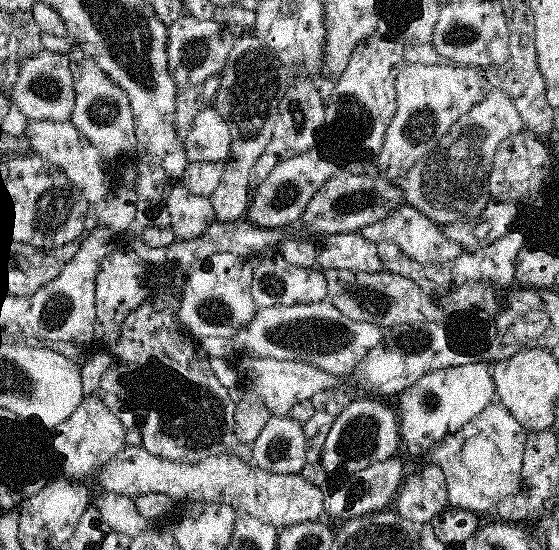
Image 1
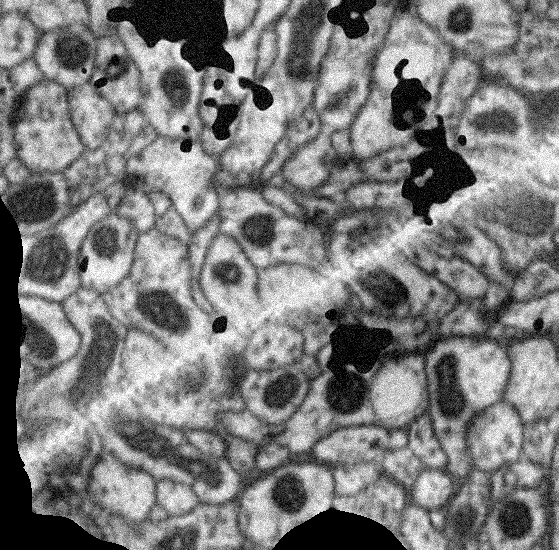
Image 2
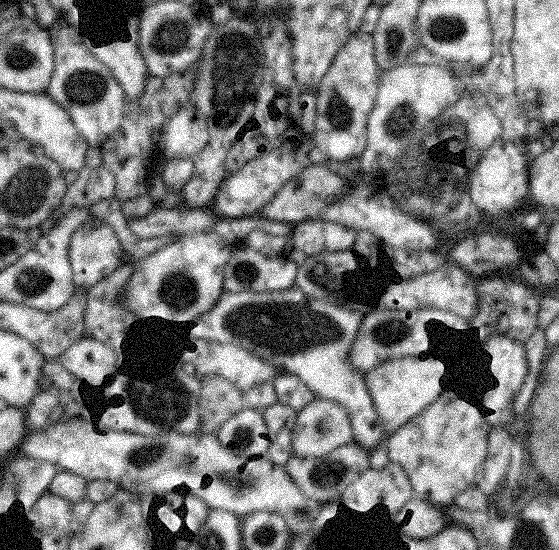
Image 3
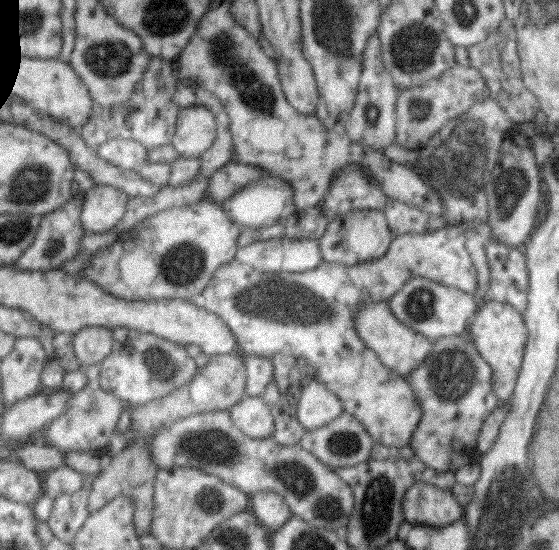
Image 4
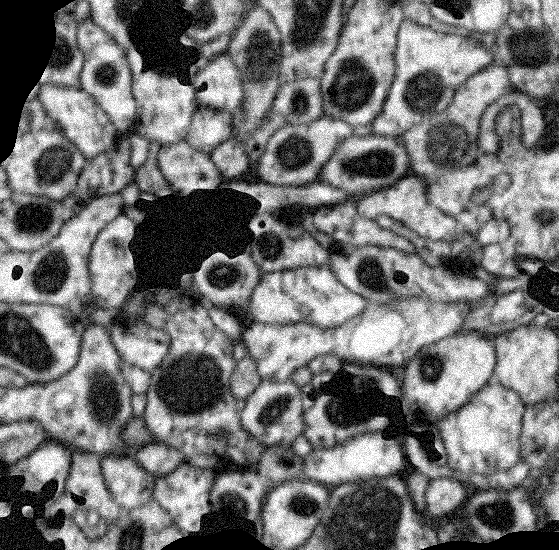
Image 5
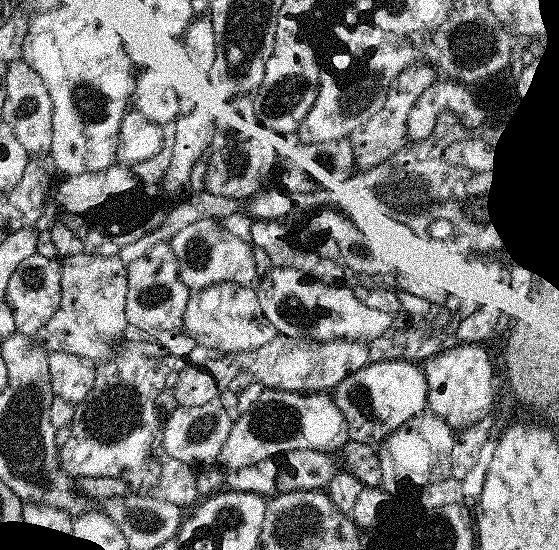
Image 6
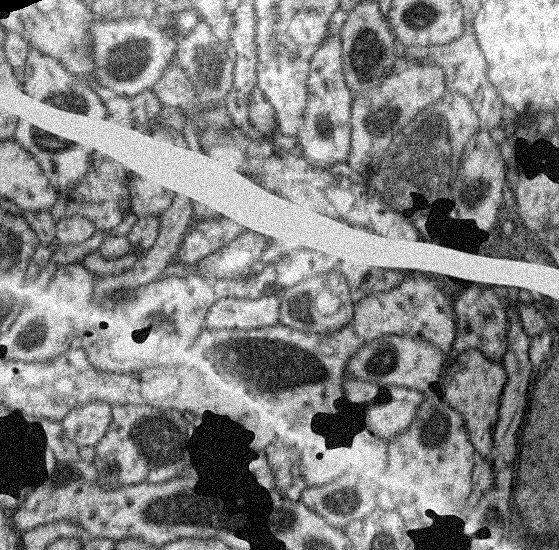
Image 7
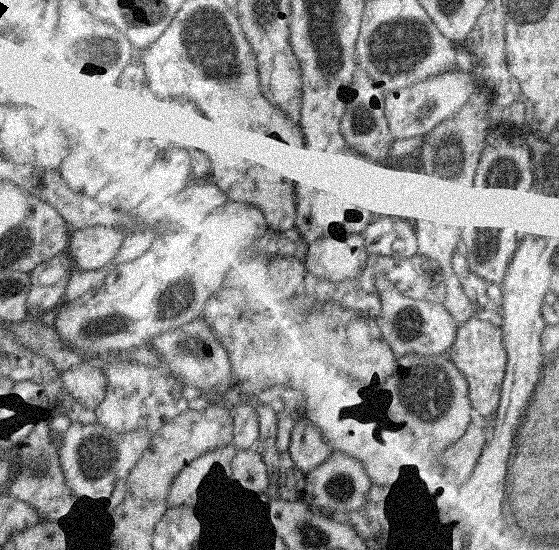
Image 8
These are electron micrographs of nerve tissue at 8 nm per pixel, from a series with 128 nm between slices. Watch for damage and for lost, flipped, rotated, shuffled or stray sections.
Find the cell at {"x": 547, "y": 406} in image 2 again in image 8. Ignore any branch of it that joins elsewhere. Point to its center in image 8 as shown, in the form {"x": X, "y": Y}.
{"x": 480, "y": 353}

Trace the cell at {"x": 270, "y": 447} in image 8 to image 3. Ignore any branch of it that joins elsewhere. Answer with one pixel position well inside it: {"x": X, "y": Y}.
{"x": 282, "y": 419}

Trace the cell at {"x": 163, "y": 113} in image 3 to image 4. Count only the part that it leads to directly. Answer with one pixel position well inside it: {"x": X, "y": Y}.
{"x": 151, "y": 116}

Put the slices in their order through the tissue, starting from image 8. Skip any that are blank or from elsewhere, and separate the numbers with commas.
8, 4, 7, 3, 1, 5, 6, 2

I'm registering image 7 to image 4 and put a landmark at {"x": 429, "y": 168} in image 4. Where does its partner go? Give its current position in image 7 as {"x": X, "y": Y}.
{"x": 396, "y": 188}

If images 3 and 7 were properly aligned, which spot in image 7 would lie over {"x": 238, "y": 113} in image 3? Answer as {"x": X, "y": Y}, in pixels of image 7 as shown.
{"x": 214, "y": 120}

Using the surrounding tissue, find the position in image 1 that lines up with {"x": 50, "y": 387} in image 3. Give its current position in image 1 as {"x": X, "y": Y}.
{"x": 86, "y": 410}

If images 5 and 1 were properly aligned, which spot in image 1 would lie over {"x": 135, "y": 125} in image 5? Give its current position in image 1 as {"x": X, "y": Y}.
{"x": 132, "y": 165}

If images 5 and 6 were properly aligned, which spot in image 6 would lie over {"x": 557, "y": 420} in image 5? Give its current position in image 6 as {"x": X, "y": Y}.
{"x": 487, "y": 437}

